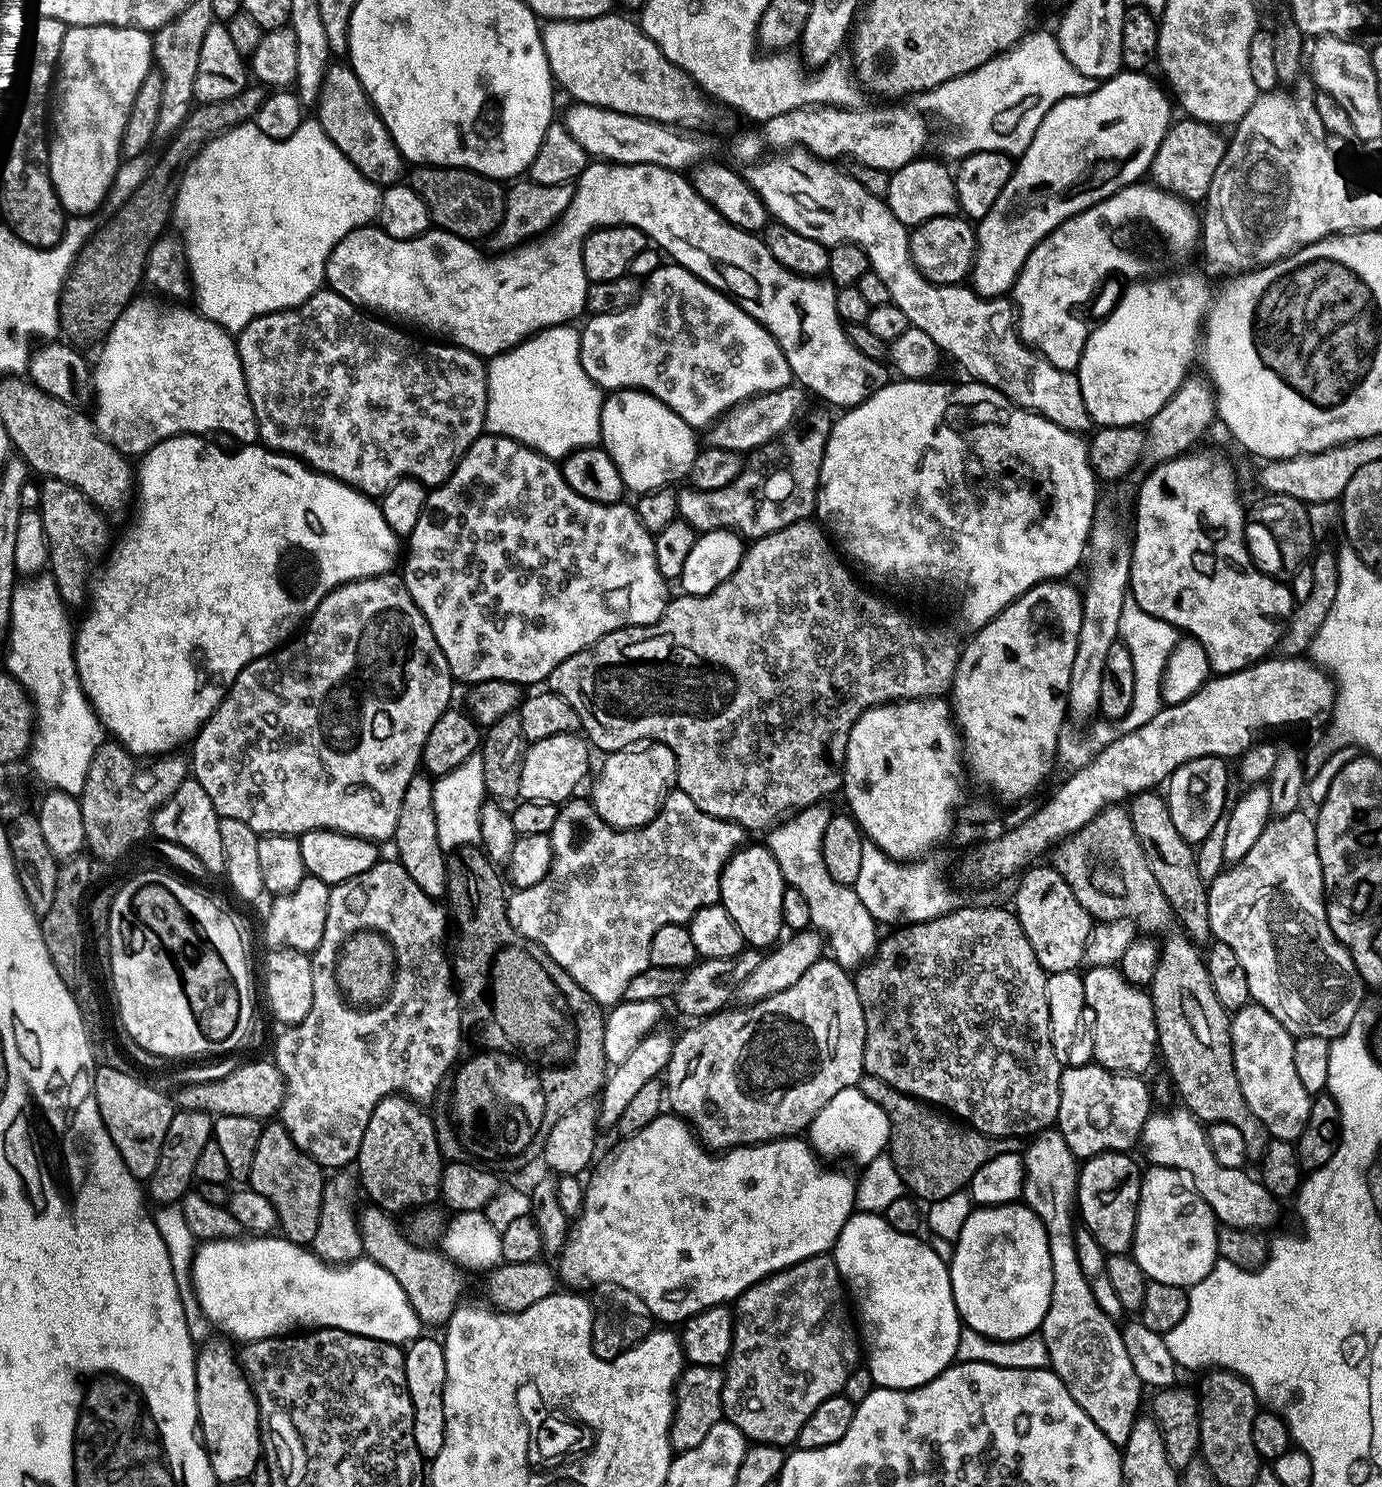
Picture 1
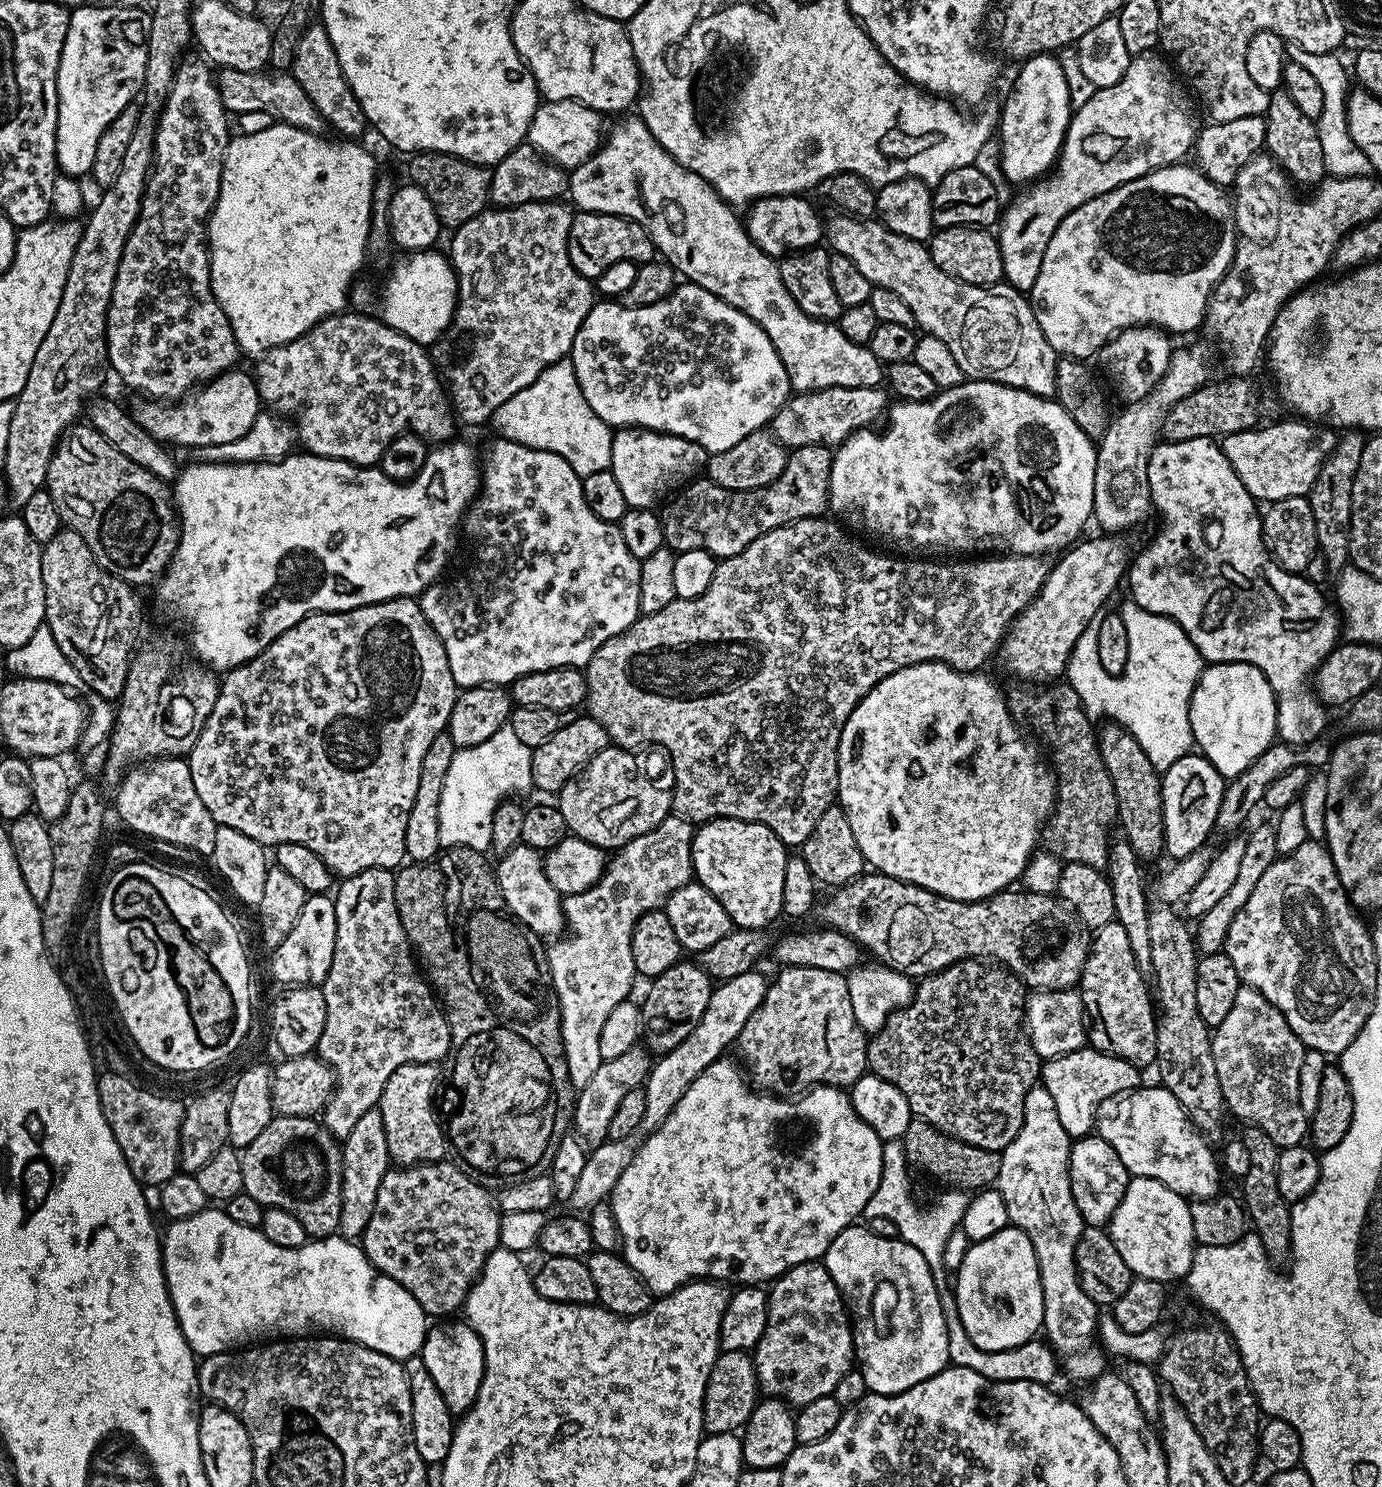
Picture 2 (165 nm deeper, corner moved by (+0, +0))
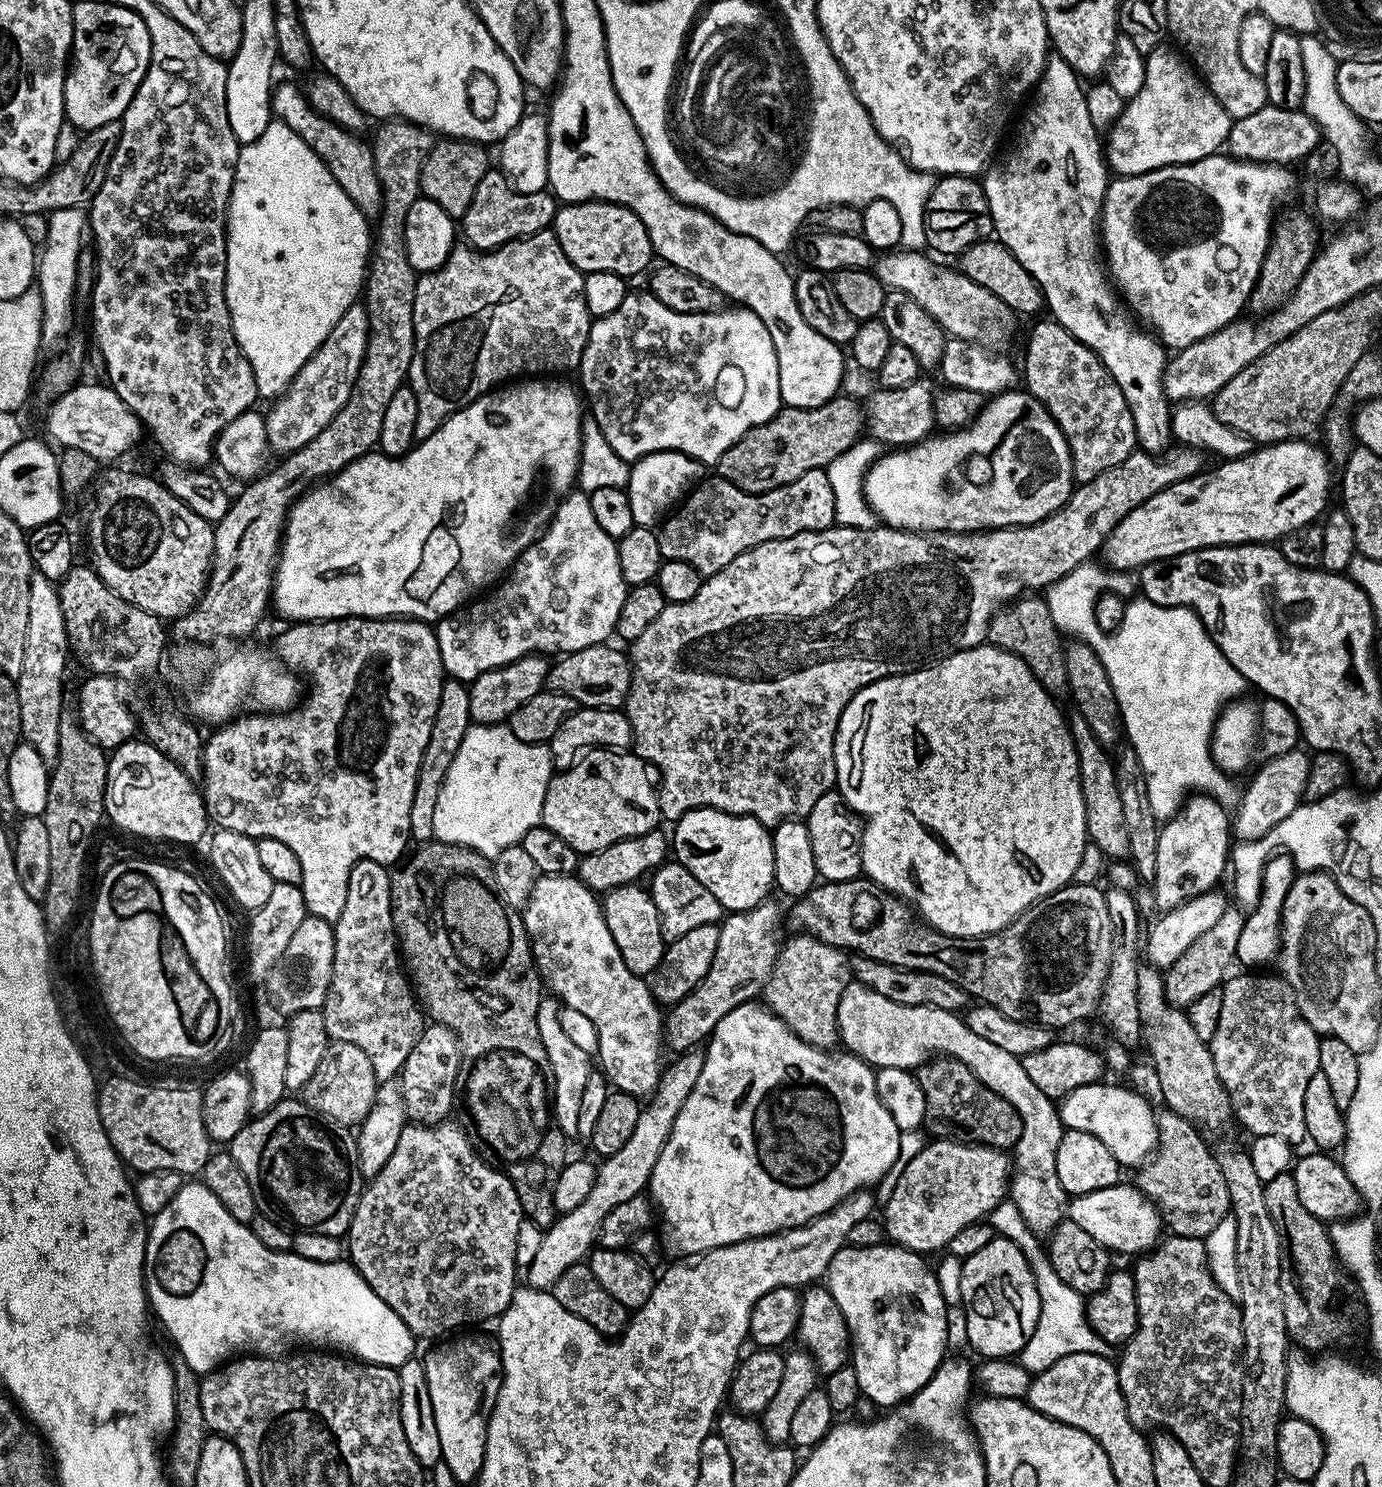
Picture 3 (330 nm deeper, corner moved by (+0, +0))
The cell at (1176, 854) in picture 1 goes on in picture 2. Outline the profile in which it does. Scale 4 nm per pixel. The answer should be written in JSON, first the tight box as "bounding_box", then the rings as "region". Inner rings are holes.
{"bounding_box":[1096,722,1164,862],"region":[[[1104,722],[1099,725],[1096,744],[1100,747],[1100,757],[1106,766],[1106,774],[1110,774],[1110,782],[1114,782],[1114,798],[1116,799],[1116,819],[1121,828],[1123,839],[1130,842],[1134,854],[1141,861],[1148,862],[1156,855],[1164,852],[1164,799],[1162,798],[1161,773],[1146,758],[1146,750],[1124,728],[1115,722]]]}

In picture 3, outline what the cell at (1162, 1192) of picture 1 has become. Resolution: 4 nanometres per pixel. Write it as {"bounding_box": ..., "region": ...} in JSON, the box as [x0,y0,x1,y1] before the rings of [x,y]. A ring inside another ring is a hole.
{"bounding_box":[1066,1182,1162,1254],"region":[[[1121,1182],[1106,1190],[1094,1190],[1090,1194],[1071,1197],[1066,1216],[1067,1219],[1078,1222],[1078,1226],[1082,1226],[1082,1230],[1086,1230],[1094,1242],[1113,1253],[1143,1254],[1155,1248],[1161,1239],[1162,1217],[1160,1209],[1149,1196],[1143,1196],[1139,1188],[1128,1184]]]}

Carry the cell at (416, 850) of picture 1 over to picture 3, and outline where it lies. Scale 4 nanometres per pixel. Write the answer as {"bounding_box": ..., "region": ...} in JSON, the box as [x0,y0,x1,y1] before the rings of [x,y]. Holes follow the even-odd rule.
{"bounding_box":[410,679,471,842],"region":[[[445,679],[442,698],[438,698],[438,714],[434,714],[430,730],[430,742],[426,742],[422,762],[418,766],[414,802],[410,805],[410,830],[413,841],[428,842],[434,837],[434,806],[438,803],[439,792],[442,791],[446,770],[450,770],[450,762],[454,762],[454,754],[458,754],[458,746],[462,746],[462,738],[466,738],[466,730],[471,724],[468,684],[463,680]]]}

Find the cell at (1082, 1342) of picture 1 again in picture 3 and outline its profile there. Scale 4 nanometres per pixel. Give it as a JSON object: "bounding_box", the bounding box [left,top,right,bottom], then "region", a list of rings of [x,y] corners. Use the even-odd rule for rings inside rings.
{"bounding_box":[838,982,1066,1234],"region":[[[859,982],[849,984],[848,989],[842,994],[838,1008],[838,1024],[843,1047],[877,1069],[915,1070],[921,1064],[927,1064],[929,1060],[943,1054],[953,1060],[961,1060],[987,1088],[1009,1100],[1022,1118],[1022,1134],[1018,1138],[1014,1155],[1011,1157],[1010,1198],[1014,1206],[1018,1206],[1022,1218],[1026,1218],[1026,1226],[1030,1231],[1048,1234],[1060,1225],[1061,1220],[1066,1216],[1066,1194],[1062,1190],[1062,1182],[1058,1182],[1056,1155],[1058,1142],[1062,1142],[1066,1129],[1060,1120],[1059,1107],[1049,1096],[1042,1094],[1042,1090],[1038,1090],[1034,1082],[1030,1082],[1030,1077],[1026,1074],[1019,1056],[1002,1050],[1002,1046],[994,1046],[994,1042],[986,1042],[986,1038],[978,1038],[978,1034],[970,1030],[968,1021],[963,1015],[930,1006],[902,1006],[902,1002],[890,1002],[890,998],[882,998],[882,994],[870,990],[865,984]]]}

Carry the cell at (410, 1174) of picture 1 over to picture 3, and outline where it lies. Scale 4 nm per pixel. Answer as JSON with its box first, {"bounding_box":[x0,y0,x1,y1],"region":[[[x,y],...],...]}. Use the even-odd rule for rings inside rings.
{"bounding_box":[346,1023,522,1341],"region":[[[429,1023],[424,1029],[424,1033],[414,1042],[414,1050],[406,1058],[403,1068],[400,1069],[398,1083],[404,1110],[408,1113],[409,1122],[404,1125],[402,1138],[398,1138],[398,1147],[394,1154],[390,1154],[390,1162],[382,1166],[382,1170],[374,1179],[367,1181],[366,1187],[361,1191],[360,1201],[354,1210],[354,1218],[350,1222],[346,1233],[346,1256],[350,1263],[362,1274],[364,1281],[406,1322],[406,1326],[412,1332],[413,1337],[424,1340],[435,1341],[437,1338],[447,1337],[455,1328],[464,1328],[467,1324],[476,1324],[479,1320],[495,1321],[512,1305],[512,1296],[518,1287],[516,1275],[518,1269],[514,1258],[514,1242],[518,1242],[518,1226],[522,1219],[520,1203],[516,1187],[512,1185],[511,1175],[507,1171],[495,1172],[488,1164],[483,1164],[480,1160],[475,1160],[476,1152],[472,1149],[472,1144],[468,1141],[468,1136],[456,1124],[436,1124],[439,1120],[444,1120],[448,1116],[448,1111],[452,1108],[452,1087],[456,1084],[456,1075],[460,1072],[462,1065],[462,1045],[445,1024]]]}

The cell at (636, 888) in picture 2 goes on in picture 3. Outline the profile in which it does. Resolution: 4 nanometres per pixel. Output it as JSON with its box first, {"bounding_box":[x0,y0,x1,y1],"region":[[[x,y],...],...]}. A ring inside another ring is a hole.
{"bounding_box":[538,998,594,1137],"region":[[[556,998],[545,999],[538,1014],[538,1030],[542,1038],[542,1046],[546,1046],[548,1067],[550,1069],[550,1112],[554,1117],[555,1127],[564,1133],[565,1137],[576,1136],[578,1130],[578,1109],[582,1103],[582,1090],[586,1090],[586,1078],[594,1071],[594,1064],[590,1061],[590,1054],[581,1050],[562,1028],[560,1021],[561,1001]]]}

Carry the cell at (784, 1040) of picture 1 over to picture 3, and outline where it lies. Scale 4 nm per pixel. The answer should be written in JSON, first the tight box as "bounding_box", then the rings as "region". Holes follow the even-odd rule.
{"bounding_box":[766,934,854,1049],"region":[[[796,934],[791,938],[793,940],[780,949],[776,971],[766,989],[767,1003],[776,1015],[781,1016],[801,1038],[815,1048],[835,1049],[840,1040],[840,999],[854,980],[850,960],[847,960],[849,957],[841,949],[807,934]]]}

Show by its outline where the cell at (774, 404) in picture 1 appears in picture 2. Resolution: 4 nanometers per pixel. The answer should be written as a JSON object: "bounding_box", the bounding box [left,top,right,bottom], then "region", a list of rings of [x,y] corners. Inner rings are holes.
{"bounding_box":[770,386,890,450],"region":[[[834,386],[819,388],[813,392],[798,392],[789,395],[770,421],[772,437],[789,450],[802,446],[826,446],[835,449],[856,432],[872,428],[875,420],[885,415],[890,396],[883,387],[851,388]]]}

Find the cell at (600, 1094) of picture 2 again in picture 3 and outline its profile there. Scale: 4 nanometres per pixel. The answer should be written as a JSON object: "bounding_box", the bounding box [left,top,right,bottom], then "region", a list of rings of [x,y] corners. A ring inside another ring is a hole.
{"bounding_box":[666,902,782,1054],"region":[[[765,902],[745,912],[733,912],[723,917],[718,938],[718,954],[714,958],[706,978],[686,998],[682,998],[667,1009],[666,1040],[670,1048],[673,1048],[673,1053],[683,1054],[703,1045],[718,1026],[718,1022],[722,1022],[722,1018],[726,1018],[726,1014],[730,1014],[730,1010],[755,1001],[759,997],[756,995],[759,992],[761,995],[767,989],[768,982],[776,971],[776,960],[780,956],[782,947],[781,941],[776,941],[776,935],[780,932],[780,924],[782,928],[782,908],[780,912],[779,906],[772,903]]]}

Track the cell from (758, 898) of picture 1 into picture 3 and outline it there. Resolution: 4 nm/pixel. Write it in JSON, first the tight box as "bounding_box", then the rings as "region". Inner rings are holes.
{"bounding_box":[670,808,775,913],"region":[[[695,808],[687,812],[681,820],[675,821],[673,828],[676,829],[670,832],[670,848],[674,853],[675,863],[682,865],[686,870],[690,870],[690,874],[694,874],[694,878],[698,878],[698,882],[702,882],[702,886],[706,886],[706,890],[710,890],[710,894],[714,894],[714,898],[718,898],[721,909],[727,910],[729,913],[745,912],[769,899],[768,891],[772,892],[775,885],[774,846],[772,845],[772,833],[765,828],[762,822],[758,822],[753,816],[735,816],[729,812],[714,810],[713,808]]]}

